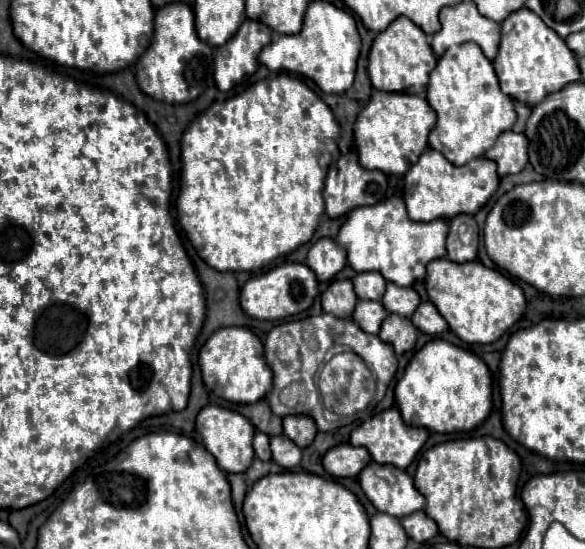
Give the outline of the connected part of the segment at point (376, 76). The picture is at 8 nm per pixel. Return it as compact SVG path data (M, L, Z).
M399 16L391 26L377 34L369 52L369 78L373 88L385 92L409 92L423 94L429 82L431 70L437 66L437 58L429 46L427 34L415 26L409 18Z

